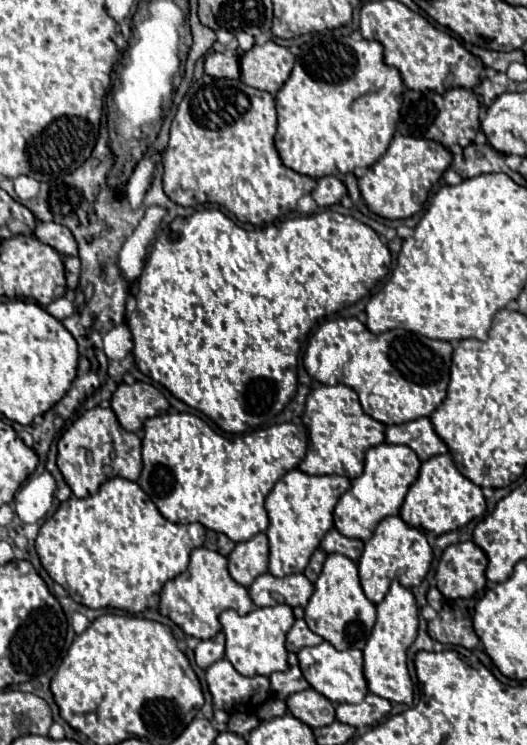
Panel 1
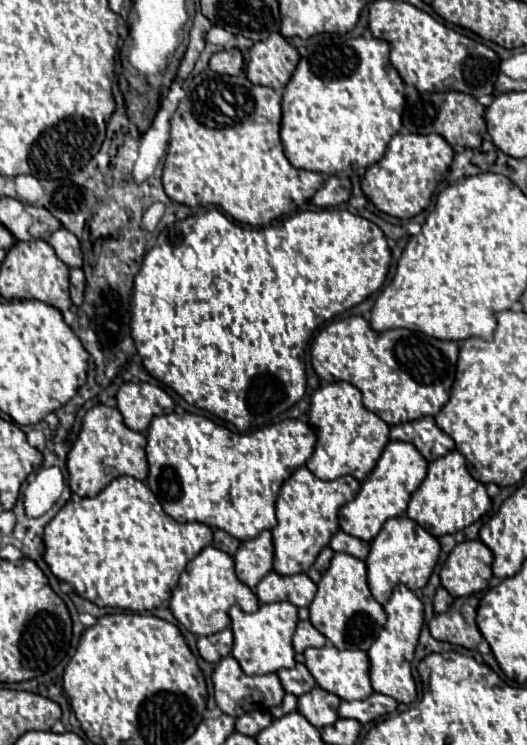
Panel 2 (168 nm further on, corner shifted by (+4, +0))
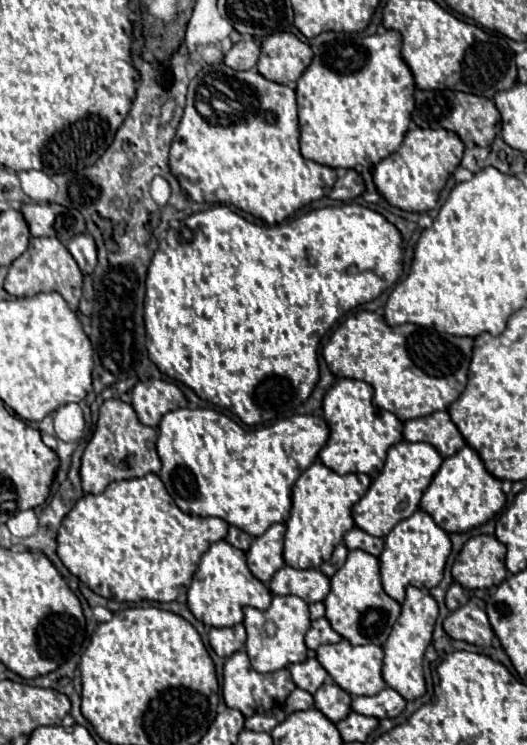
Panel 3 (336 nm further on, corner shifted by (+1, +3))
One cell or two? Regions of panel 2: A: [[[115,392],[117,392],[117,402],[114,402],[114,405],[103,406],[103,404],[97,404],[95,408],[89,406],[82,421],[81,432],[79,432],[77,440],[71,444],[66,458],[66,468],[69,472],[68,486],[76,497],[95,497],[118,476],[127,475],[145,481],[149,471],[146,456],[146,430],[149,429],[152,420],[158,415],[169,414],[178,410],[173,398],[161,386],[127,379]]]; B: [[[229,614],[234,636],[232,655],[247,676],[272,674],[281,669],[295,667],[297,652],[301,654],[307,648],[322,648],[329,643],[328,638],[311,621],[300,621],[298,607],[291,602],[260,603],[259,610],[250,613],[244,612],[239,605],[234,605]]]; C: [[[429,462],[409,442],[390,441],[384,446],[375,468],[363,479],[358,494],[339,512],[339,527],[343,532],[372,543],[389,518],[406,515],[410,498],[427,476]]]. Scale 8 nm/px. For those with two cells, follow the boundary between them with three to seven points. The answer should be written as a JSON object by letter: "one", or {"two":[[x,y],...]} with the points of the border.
{"A":{"two":[[115,405],[127,426],[135,431],[145,433]]},"B":{"two":[[300,621],[295,626],[291,640],[295,653]]},"C":"one"}

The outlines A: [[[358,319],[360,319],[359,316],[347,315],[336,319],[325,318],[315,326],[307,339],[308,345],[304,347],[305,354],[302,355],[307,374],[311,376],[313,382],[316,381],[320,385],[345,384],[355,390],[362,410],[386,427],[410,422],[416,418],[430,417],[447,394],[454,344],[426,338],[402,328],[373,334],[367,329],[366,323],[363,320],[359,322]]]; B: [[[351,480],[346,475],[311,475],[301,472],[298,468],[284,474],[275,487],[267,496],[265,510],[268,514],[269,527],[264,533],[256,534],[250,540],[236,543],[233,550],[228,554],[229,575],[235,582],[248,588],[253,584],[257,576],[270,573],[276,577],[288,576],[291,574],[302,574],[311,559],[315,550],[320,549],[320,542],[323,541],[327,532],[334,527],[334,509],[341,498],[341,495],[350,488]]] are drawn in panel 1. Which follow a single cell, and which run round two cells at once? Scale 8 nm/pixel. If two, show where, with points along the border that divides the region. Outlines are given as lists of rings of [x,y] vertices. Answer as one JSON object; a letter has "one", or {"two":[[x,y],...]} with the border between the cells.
{"A":"one","B":{"two":[[264,532],[268,545],[268,572]]}}

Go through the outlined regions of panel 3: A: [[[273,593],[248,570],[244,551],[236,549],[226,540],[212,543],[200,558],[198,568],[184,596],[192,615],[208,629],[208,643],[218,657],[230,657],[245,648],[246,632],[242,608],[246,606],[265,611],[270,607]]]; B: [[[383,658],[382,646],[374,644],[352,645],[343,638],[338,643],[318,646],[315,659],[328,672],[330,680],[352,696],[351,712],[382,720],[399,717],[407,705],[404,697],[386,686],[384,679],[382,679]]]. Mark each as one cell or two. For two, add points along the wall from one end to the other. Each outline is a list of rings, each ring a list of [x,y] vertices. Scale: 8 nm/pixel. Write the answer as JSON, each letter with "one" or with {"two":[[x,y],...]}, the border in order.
{"A":{"two":[[242,624],[225,626],[209,628]]},"B":{"two":[[386,687],[376,694],[352,696]]}}

